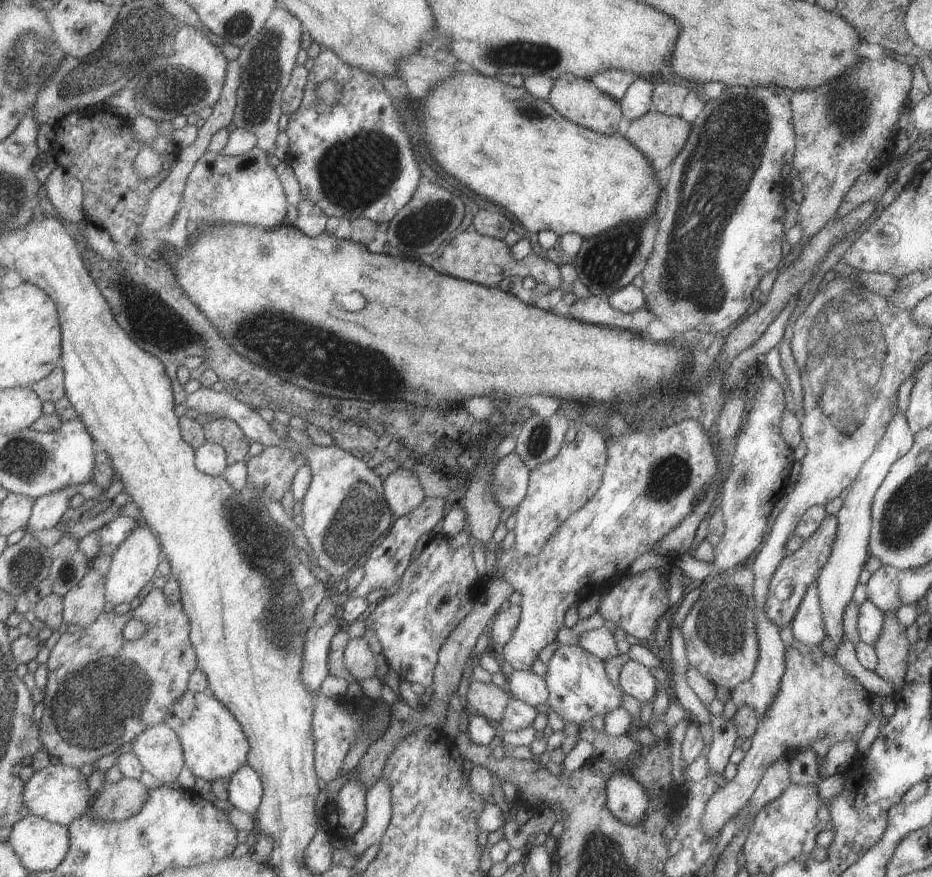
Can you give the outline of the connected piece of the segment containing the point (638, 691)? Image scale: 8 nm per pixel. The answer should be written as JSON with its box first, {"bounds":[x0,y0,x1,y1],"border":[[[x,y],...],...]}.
{"bounds":[619,659,657,704],"border":[[[630,659],[619,670],[619,685],[624,694],[633,697],[639,704],[652,702],[657,692],[657,680],[649,670]]]}

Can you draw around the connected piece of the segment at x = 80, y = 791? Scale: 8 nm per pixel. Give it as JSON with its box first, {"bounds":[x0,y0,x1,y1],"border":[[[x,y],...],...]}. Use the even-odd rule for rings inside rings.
{"bounds":[23,763,90,826],"border":[[[56,763],[42,770],[35,770],[29,780],[23,782],[23,806],[28,814],[43,818],[51,823],[67,826],[78,819],[85,811],[90,800],[90,790],[86,777],[79,769]]]}

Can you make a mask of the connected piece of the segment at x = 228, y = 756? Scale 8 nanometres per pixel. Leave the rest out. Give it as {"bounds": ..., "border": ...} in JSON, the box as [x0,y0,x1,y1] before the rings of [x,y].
{"bounds":[164,691,248,782],"border":[[[185,691],[167,711],[164,723],[175,732],[180,740],[185,767],[197,778],[211,782],[216,778],[228,779],[240,766],[246,763],[248,742],[241,725],[235,717],[213,695]]]}

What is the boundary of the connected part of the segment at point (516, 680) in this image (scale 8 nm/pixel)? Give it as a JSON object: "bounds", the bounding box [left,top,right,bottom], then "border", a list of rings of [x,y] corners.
{"bounds":[505,671,548,708],"border":[[[513,671],[507,681],[505,690],[508,694],[533,708],[544,704],[548,698],[544,678],[531,671]]]}

